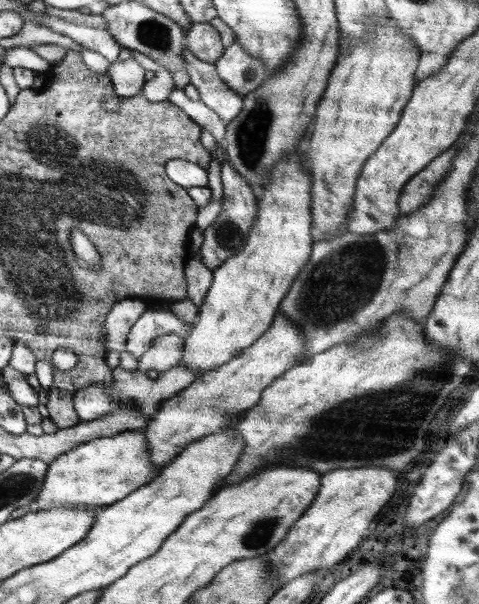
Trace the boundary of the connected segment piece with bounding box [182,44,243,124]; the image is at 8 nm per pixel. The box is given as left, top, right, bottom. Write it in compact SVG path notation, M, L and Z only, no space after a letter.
M183 48L182 59L186 64L190 82L196 87L200 101L209 106L226 124L240 114L243 96L232 90L218 76L214 63L206 63Z

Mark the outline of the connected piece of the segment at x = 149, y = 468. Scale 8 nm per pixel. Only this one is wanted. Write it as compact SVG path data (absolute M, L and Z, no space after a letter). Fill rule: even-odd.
M143 429L126 430L79 444L48 463L41 492L30 510L50 508L96 509L123 500L130 492L150 483L160 473L151 463Z

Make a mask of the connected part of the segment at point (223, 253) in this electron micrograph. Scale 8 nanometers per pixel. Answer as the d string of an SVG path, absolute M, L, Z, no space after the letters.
M227 154L221 164L221 183L223 186L222 212L206 230L203 230L203 245L199 250L201 263L210 271L215 271L225 260L238 254L246 246L251 226L257 219L257 191L248 186L248 183L233 170L227 160Z

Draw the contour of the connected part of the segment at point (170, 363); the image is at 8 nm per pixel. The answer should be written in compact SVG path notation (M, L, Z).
M168 333L155 338L145 353L138 360L137 368L142 372L157 369L161 372L170 370L179 364L183 355L184 339L177 334Z

